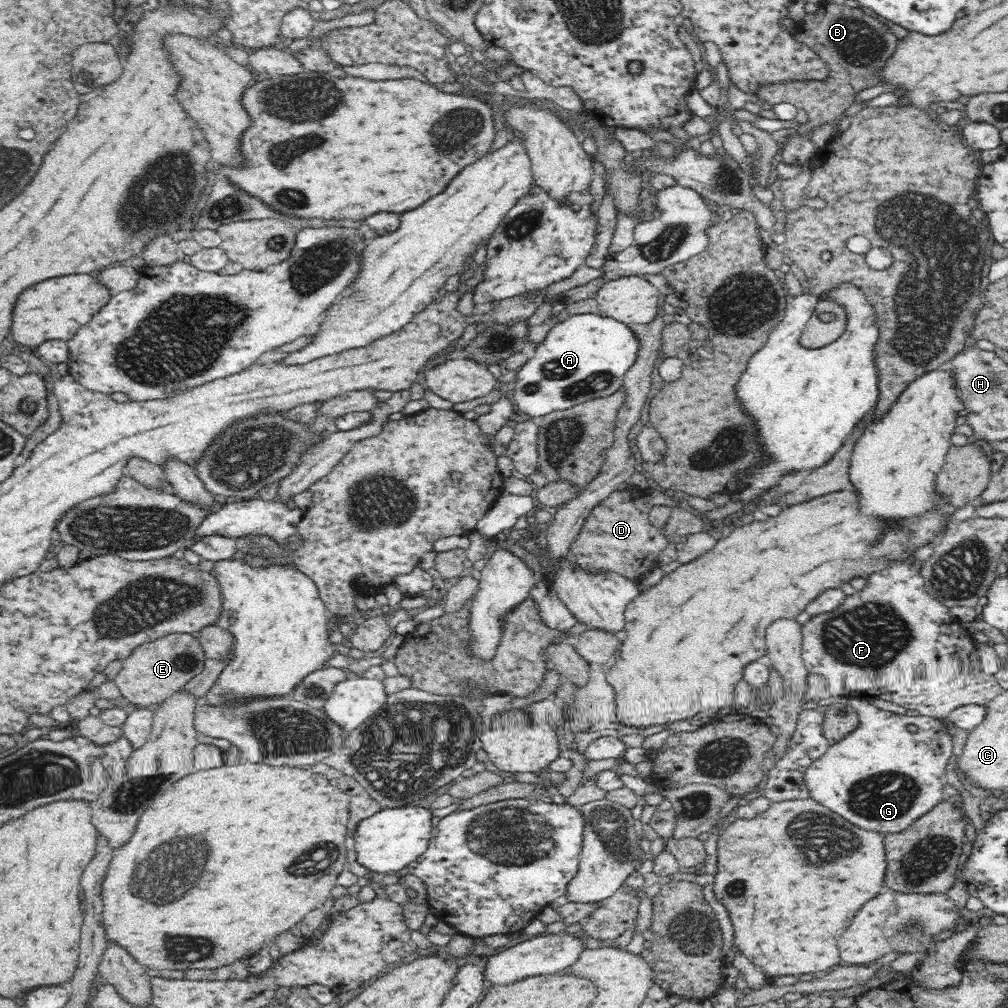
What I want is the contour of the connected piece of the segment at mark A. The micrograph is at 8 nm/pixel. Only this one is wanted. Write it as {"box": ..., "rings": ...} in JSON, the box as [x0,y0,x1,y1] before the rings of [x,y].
{"box":[514,314,640,421],"rings":[[[572,314],[551,326],[545,340],[537,344],[530,352],[528,361],[517,371],[514,404],[522,414],[530,416],[530,420],[539,421],[542,416],[567,410],[593,398],[608,396],[623,386],[624,378],[628,370],[636,364],[639,352],[640,339],[631,329],[631,325],[603,314]]]}

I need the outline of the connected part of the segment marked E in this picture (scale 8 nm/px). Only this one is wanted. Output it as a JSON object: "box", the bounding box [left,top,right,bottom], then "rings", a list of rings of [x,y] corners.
{"box":[113,633,205,705],"rings":[[[186,633],[166,634],[153,642],[137,646],[121,662],[122,669],[113,679],[121,695],[132,705],[159,705],[169,694],[184,688],[205,666],[205,654],[197,635]]]}

